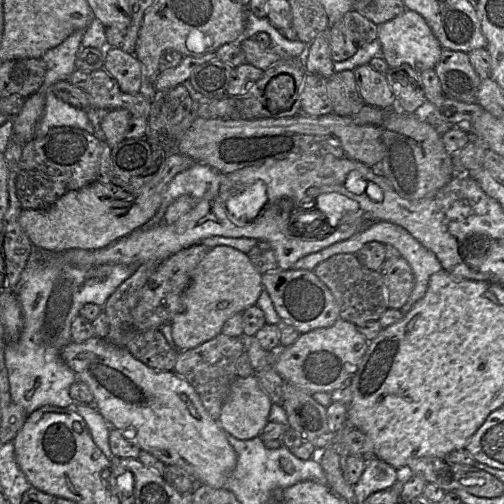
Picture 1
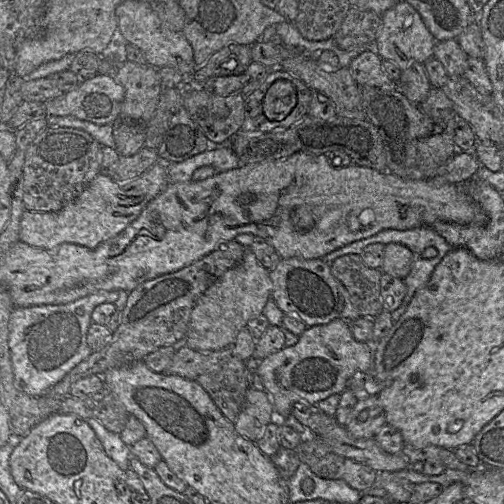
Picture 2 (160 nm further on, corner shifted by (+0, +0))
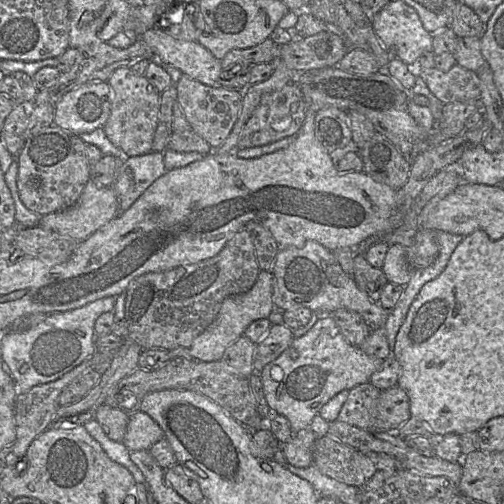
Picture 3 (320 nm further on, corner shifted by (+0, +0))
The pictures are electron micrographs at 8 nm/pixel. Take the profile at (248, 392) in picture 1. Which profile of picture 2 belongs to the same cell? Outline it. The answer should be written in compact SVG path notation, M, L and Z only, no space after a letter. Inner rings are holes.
M338 318L327 324L307 327L294 346L284 347L261 361L258 374L265 391L248 388L243 408L234 423L235 429L241 436L256 443L271 423L274 410L287 418L298 402L317 405L333 394L341 394L356 372L371 370L373 364L374 345L357 341L348 321Z

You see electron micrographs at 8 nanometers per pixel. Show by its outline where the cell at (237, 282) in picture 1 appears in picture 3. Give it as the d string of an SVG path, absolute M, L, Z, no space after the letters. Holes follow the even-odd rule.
M260 270L255 284L245 293L227 297L215 319L192 342L189 350L193 358L214 362L220 361L228 346L244 335L249 324L258 319L267 319L273 309L272 272Z

